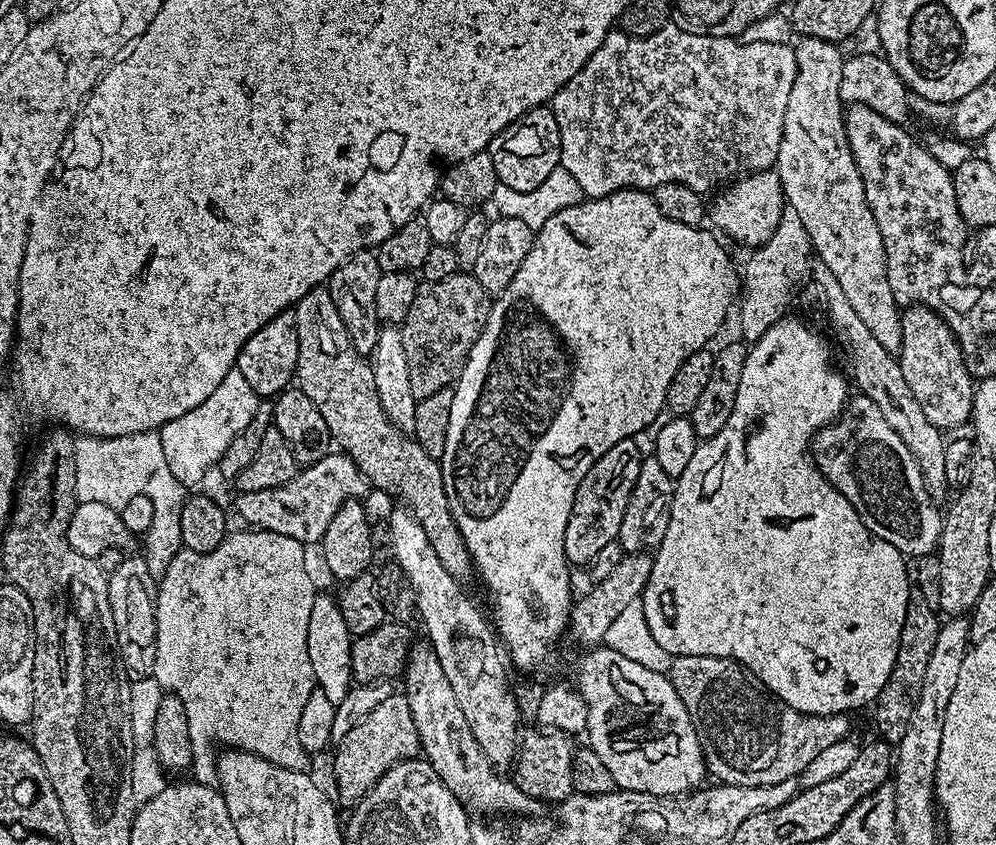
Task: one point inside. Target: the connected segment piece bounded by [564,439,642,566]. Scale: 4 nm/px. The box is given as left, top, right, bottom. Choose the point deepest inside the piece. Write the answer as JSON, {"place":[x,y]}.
{"place":[596,516]}

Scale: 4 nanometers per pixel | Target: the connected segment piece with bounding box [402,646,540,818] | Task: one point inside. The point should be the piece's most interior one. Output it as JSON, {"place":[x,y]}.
{"place":[447,743]}

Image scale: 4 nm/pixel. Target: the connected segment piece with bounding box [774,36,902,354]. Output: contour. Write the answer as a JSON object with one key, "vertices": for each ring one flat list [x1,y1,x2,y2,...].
{"vertices":[[800,36,794,47,794,90,790,90,784,137,778,146,774,170,780,175,787,207,798,210,802,226,806,226,819,263,830,266,846,298,850,298,850,306,866,322,870,334,888,352,899,353,901,309,890,290,882,230,878,230,878,222,874,222,874,214,866,202,862,174,858,174,844,125,846,105,840,97,840,87,845,53,840,53,833,41,813,36]]}

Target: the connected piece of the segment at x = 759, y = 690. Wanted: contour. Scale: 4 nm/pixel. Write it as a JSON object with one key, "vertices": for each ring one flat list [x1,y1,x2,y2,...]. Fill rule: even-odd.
{"vertices":[[677,656,673,659,672,668,666,673,672,681,678,698,682,698,682,706,692,719,694,730,698,734,698,742,702,746,704,766,713,781,738,786,770,786,778,782,796,780,800,773,826,750,826,746,834,746,849,735,852,724,847,715,811,716,805,712,786,706,775,696,760,679,743,664,725,656]]}

